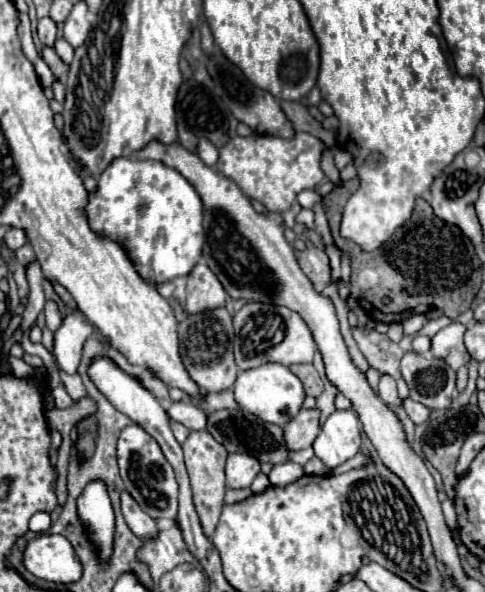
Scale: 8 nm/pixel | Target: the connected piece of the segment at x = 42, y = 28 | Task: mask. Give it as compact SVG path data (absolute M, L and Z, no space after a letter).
M41 18L37 30L39 30L41 44L53 48L55 46L55 38L57 38L57 24L51 18Z

